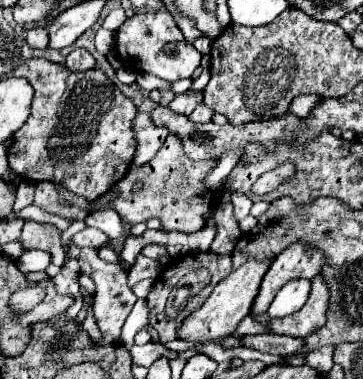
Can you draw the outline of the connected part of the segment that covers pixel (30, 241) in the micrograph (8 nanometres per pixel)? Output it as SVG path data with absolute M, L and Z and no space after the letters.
M25 220L20 242L26 250L44 250L50 252L51 263L59 266L64 263L64 248L61 243L61 232L52 224Z

